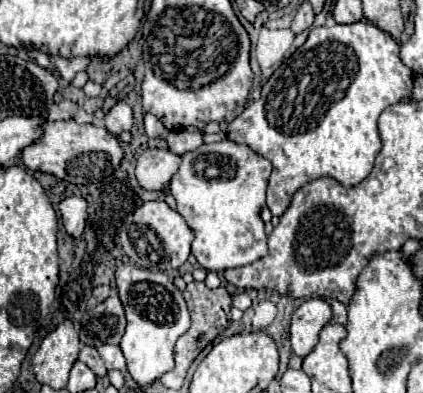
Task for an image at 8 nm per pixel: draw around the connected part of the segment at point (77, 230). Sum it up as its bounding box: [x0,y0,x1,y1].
[58,194,88,240]

